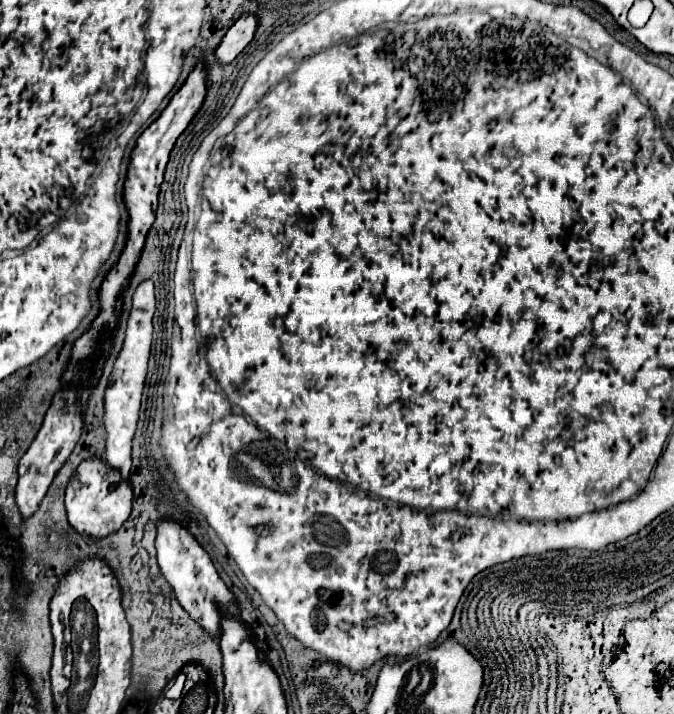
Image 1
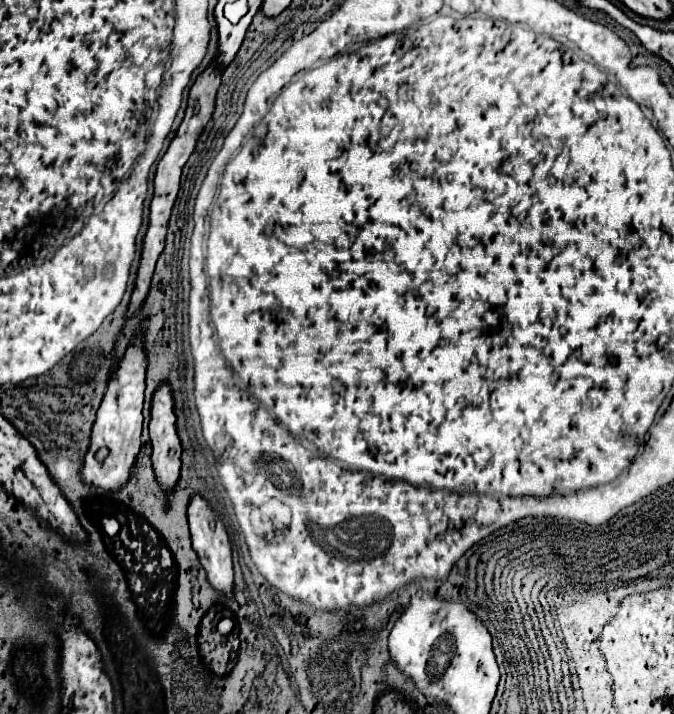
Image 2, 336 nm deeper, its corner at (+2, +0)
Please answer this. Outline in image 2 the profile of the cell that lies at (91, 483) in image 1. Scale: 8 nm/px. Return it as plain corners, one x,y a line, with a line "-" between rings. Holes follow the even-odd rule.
138,336
136,340
130,342
124,360
116,366
108,380
108,390
104,394
104,400
98,408
98,416
94,422
92,430
92,444
90,450
84,456
84,464
80,468
82,480
88,486
98,486
104,490
118,490
130,480
130,470
134,468
136,456
140,452
142,440
142,402
144,402
144,378
146,378
146,348
144,348
144,338
-
100,448
106,448
108,454
104,460
96,458
96,452

